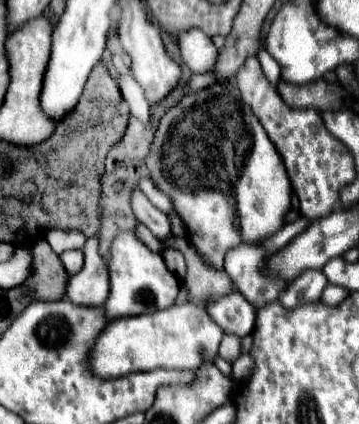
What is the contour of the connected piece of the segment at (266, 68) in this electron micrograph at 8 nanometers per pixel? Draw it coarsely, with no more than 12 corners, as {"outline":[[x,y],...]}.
{"outline":[[264,48],[257,58],[271,85],[277,87],[281,68]]}

